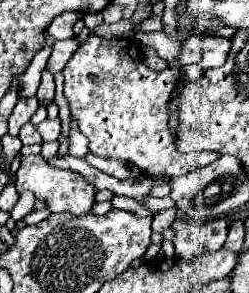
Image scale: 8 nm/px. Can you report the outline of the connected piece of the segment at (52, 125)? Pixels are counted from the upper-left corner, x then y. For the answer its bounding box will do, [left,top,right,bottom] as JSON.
[37,120,61,142]

